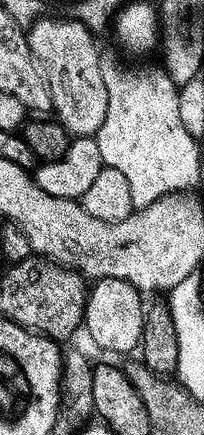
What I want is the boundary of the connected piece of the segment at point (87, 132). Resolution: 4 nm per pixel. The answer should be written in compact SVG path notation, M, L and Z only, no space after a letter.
M37 18L32 21L26 35L32 56L39 63L52 99L52 112L60 125L68 131L69 137L95 137L97 130L106 118L106 82L102 82L102 55L96 45L97 37L85 24L75 18L68 20L44 20Z

